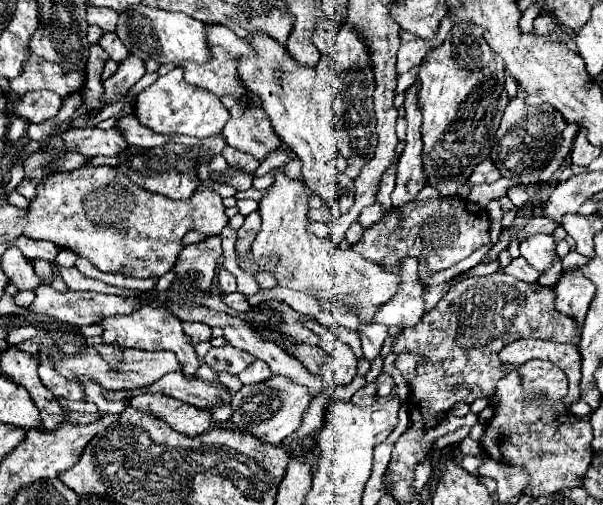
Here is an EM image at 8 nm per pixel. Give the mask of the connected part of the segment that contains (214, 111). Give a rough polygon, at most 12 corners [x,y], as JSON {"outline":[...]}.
{"outline":[[180,66],[138,94],[158,134],[214,136],[230,118]]}

